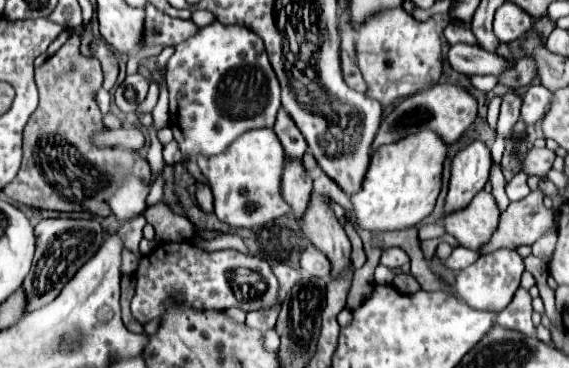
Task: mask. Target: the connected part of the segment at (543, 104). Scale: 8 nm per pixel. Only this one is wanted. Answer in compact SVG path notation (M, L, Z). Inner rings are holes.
M531 84L523 96L523 106L521 106L521 120L525 124L537 124L547 108L549 108L549 102L551 102L551 92L541 86L541 84Z

